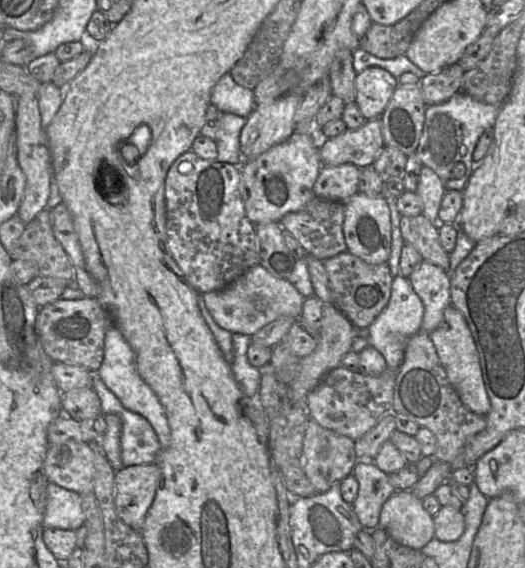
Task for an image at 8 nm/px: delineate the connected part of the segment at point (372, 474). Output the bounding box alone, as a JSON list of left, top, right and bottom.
[352,457,396,530]

